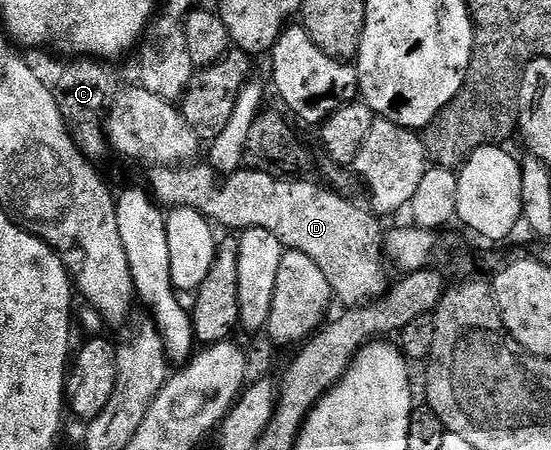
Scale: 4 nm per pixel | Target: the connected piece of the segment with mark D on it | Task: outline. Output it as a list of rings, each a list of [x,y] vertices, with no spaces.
[[[198,161],[193,165],[179,165],[177,167],[154,167],[151,170],[148,190],[155,203],[166,209],[176,207],[191,207],[201,211],[211,224],[219,228],[231,227],[231,232],[241,233],[252,229],[268,229],[276,241],[282,243],[288,251],[299,251],[316,261],[316,266],[324,272],[328,280],[331,296],[343,303],[343,308],[361,307],[367,303],[381,299],[392,286],[392,278],[386,272],[388,260],[384,254],[384,230],[380,224],[379,216],[373,210],[361,207],[318,183],[310,183],[309,178],[304,179],[277,179],[263,171],[243,169],[235,175],[225,178],[219,175],[213,167],[205,162]]]

